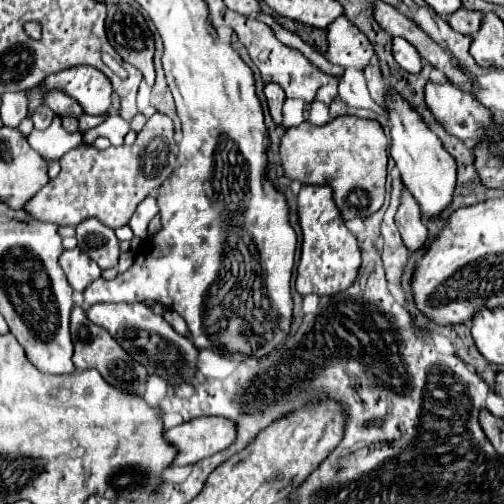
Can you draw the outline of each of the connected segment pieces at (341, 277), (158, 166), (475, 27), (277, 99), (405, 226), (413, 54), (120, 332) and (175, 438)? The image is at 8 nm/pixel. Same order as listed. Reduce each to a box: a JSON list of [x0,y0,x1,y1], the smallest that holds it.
[[295,185,361,295],[25,113,177,229],[447,9,483,35],[265,83,285,123],[395,189,427,253],[393,37,423,73],[87,303,199,387],[165,417,237,465]]

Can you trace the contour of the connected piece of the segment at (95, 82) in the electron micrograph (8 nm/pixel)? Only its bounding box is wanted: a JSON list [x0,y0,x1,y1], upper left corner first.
[45,65,111,115]

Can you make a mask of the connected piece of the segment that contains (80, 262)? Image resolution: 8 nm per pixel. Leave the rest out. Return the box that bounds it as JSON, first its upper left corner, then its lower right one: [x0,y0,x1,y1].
[59,249,101,291]

